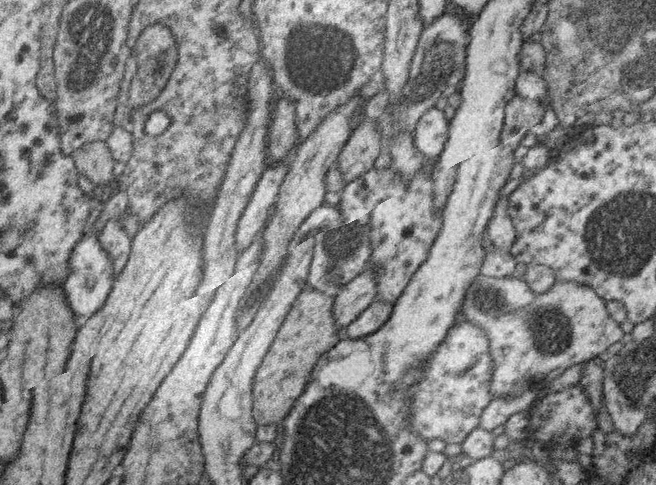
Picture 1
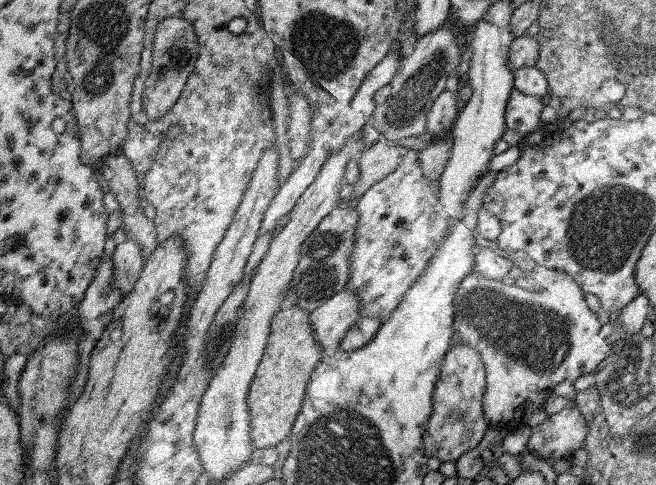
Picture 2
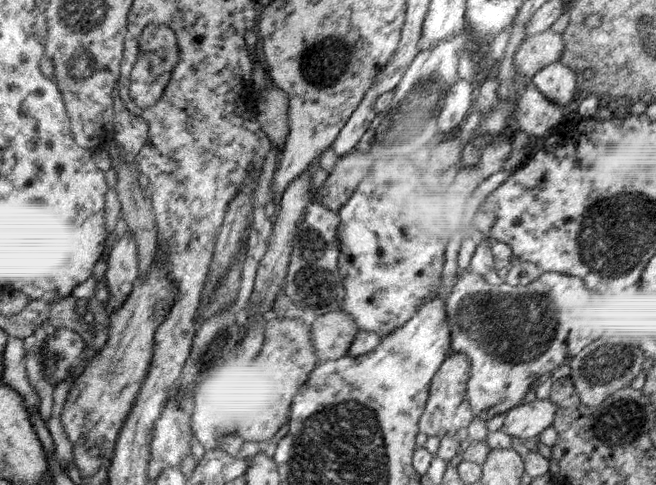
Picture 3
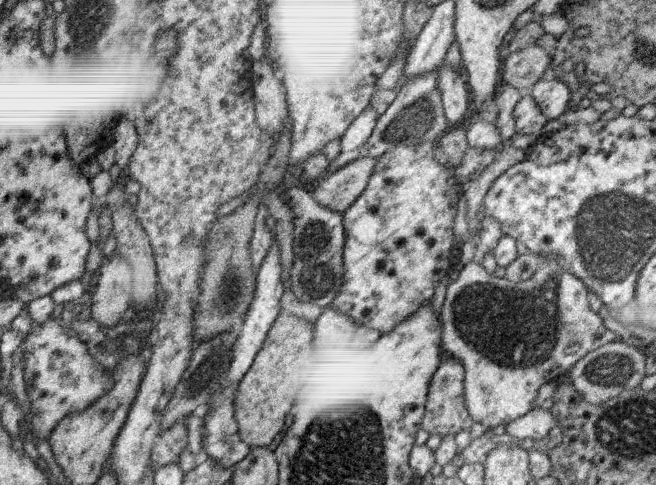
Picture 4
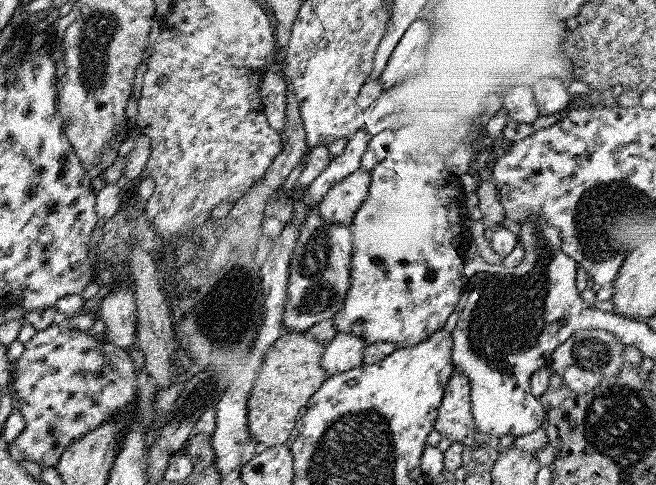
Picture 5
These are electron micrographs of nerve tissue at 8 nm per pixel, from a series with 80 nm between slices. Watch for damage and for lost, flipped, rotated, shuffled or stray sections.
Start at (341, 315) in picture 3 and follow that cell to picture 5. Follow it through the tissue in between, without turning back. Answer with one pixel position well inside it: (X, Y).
(345, 355)

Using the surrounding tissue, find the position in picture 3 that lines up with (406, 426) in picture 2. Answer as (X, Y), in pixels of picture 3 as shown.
(397, 412)

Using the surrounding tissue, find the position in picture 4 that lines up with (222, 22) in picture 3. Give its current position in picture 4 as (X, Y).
(230, 8)

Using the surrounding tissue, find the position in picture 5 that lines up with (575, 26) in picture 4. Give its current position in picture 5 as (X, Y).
(571, 17)

